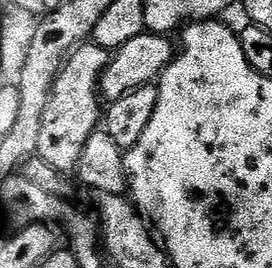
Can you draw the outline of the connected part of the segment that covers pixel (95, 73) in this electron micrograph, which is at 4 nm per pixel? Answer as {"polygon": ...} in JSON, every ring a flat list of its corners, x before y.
{"polygon":[[81,46,64,62,52,87,52,97,46,106,42,135,38,138,38,154,54,170,72,174,79,169,82,150,102,120,102,104,98,99,98,77,110,59,107,51,95,46]]}

